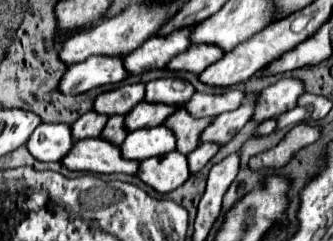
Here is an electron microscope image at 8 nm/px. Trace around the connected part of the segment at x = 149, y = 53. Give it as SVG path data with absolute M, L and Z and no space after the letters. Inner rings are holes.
M192 24L192 26L182 26L180 30L174 30L166 36L150 38L148 42L144 42L144 46L140 46L138 50L134 50L124 58L126 70L130 74L142 74L146 70L164 68L176 54L182 54L192 46L190 38L194 30L196 26Z

